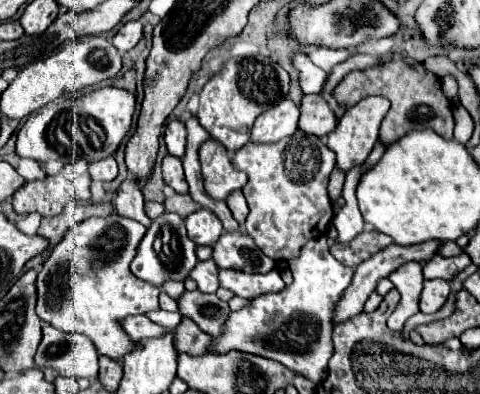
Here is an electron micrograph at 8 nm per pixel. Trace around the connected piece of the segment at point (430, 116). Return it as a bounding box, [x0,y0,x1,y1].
[332,56,454,146]

